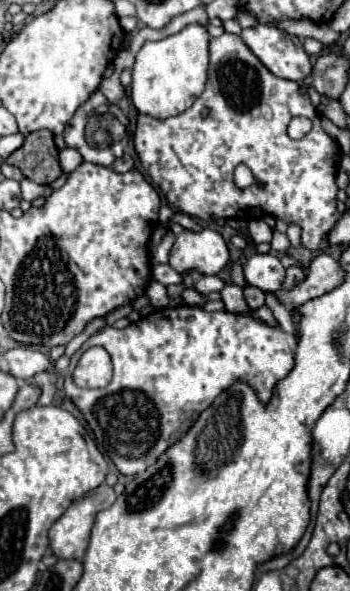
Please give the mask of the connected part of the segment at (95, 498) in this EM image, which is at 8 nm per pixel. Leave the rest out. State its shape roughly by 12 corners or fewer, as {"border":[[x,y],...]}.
{"border":[[102,484],[50,528],[56,558],[82,560],[94,518],[114,504]]}

